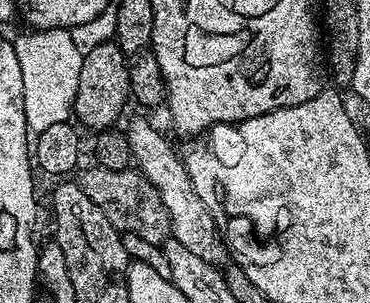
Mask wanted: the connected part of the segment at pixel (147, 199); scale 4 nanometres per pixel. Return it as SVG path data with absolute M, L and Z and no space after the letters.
M90 165L82 176L77 176L76 182L104 211L118 232L129 233L143 244L161 245L164 240L171 238L168 209L164 209L164 201L160 201L156 185L152 185L152 181L148 181L148 177L144 177L141 171L137 169L113 171Z

